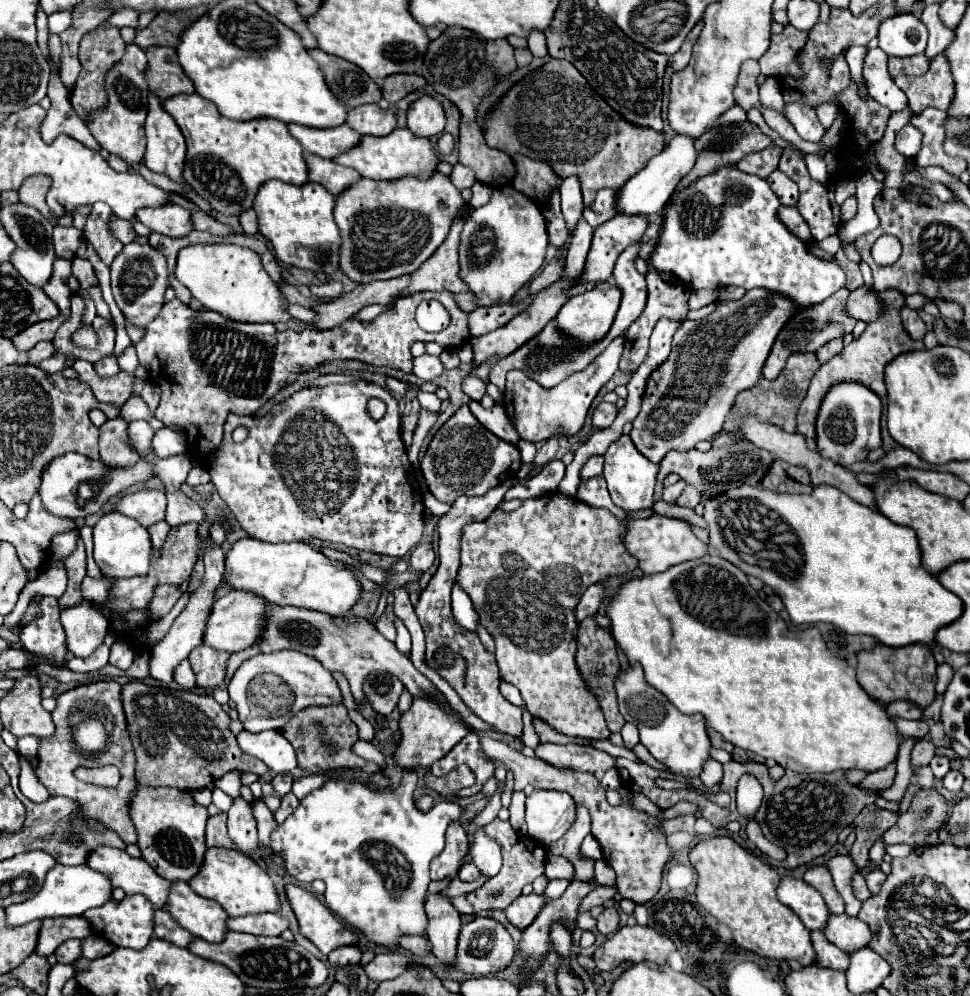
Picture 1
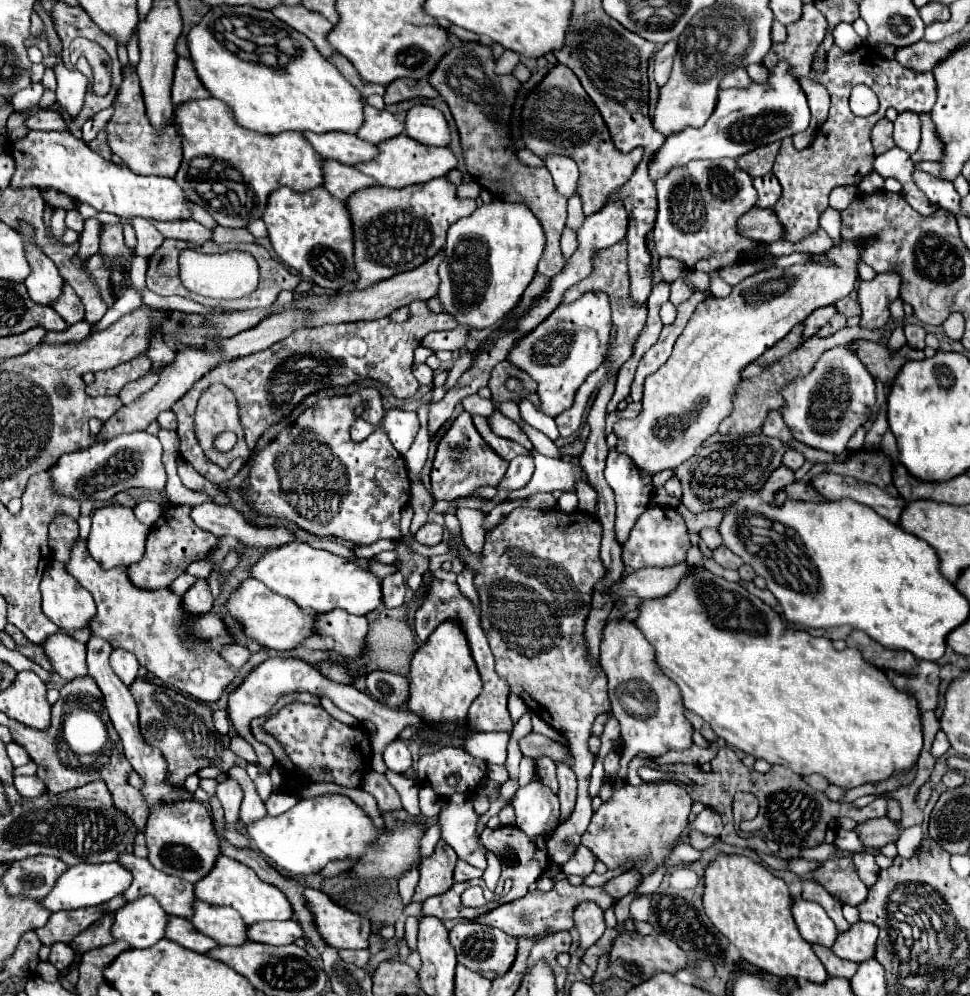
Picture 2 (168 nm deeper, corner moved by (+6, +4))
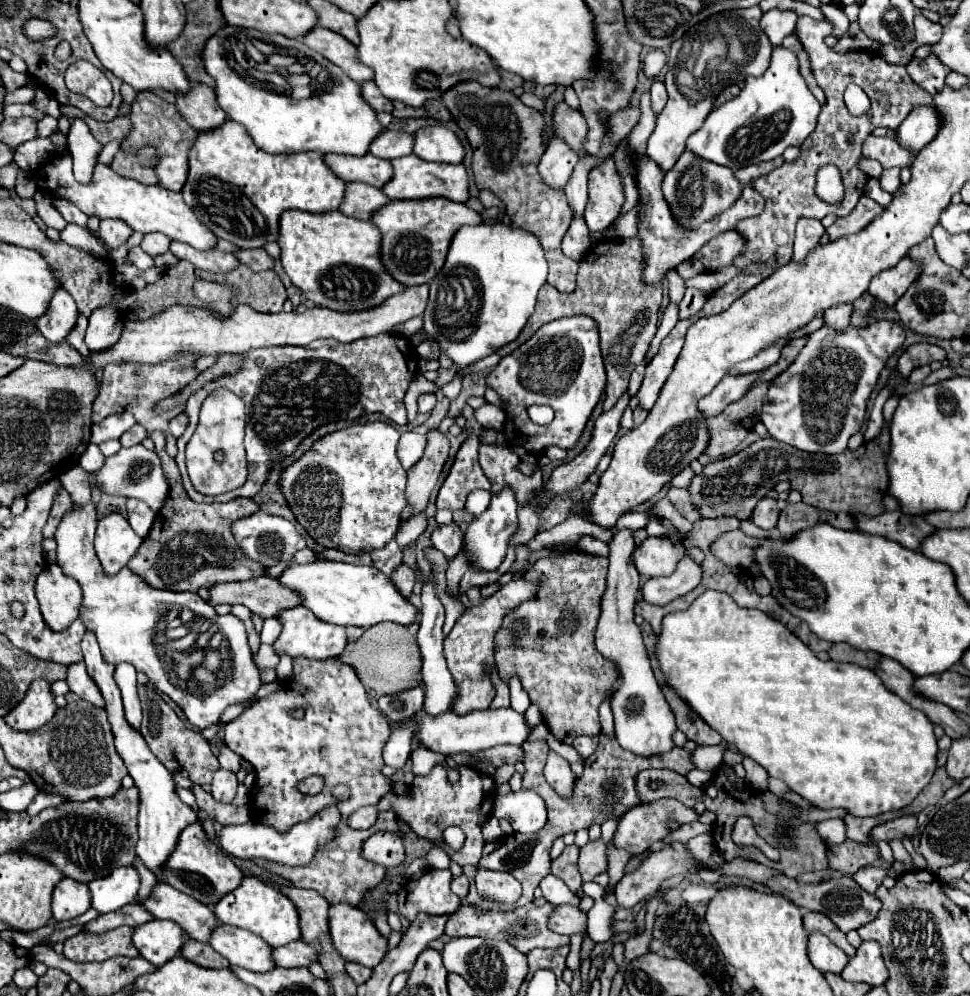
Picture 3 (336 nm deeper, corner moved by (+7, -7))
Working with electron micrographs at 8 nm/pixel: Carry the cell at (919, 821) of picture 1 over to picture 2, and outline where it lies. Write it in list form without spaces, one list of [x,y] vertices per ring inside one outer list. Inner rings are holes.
[[[887,816],[857,824],[857,828],[855,828],[855,834],[863,842],[863,846],[871,848],[871,850],[879,850],[885,844],[895,842],[899,838],[899,832],[901,832],[901,826],[893,824]]]

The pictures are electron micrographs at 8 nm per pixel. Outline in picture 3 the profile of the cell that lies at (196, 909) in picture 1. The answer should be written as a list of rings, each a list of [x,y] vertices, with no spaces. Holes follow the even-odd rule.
[[[218,925],[212,929],[208,943],[222,957],[226,957],[230,965],[238,965],[248,971],[260,971],[260,973],[270,971],[274,967],[270,955],[272,947],[250,931]]]

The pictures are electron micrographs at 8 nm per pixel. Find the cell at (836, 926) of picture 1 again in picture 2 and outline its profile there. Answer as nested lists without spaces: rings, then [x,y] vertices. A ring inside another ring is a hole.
[[[857,922],[851,926],[849,932],[841,932],[837,944],[833,944],[833,952],[851,962],[865,962],[875,958],[875,942],[877,942],[879,928],[869,922]]]

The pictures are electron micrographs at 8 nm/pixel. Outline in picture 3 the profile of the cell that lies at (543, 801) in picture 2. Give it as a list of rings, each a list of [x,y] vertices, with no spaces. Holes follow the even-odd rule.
[[[528,789],[498,795],[494,801],[494,817],[508,819],[516,833],[536,833],[548,821],[544,799]]]

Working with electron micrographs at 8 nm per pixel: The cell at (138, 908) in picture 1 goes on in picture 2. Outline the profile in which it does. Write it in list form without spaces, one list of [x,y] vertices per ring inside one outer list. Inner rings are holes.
[[[143,896],[141,900],[129,902],[125,908],[115,912],[115,924],[113,924],[113,936],[117,940],[129,942],[133,948],[151,948],[165,936],[169,916],[161,908],[161,904],[153,896]]]

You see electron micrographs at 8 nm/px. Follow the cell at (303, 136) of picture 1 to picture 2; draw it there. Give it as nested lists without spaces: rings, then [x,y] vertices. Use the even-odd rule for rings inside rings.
[[[305,132],[305,138],[325,160],[337,160],[341,164],[355,166],[359,162],[369,162],[377,156],[377,146],[343,132],[327,132],[321,136]]]

